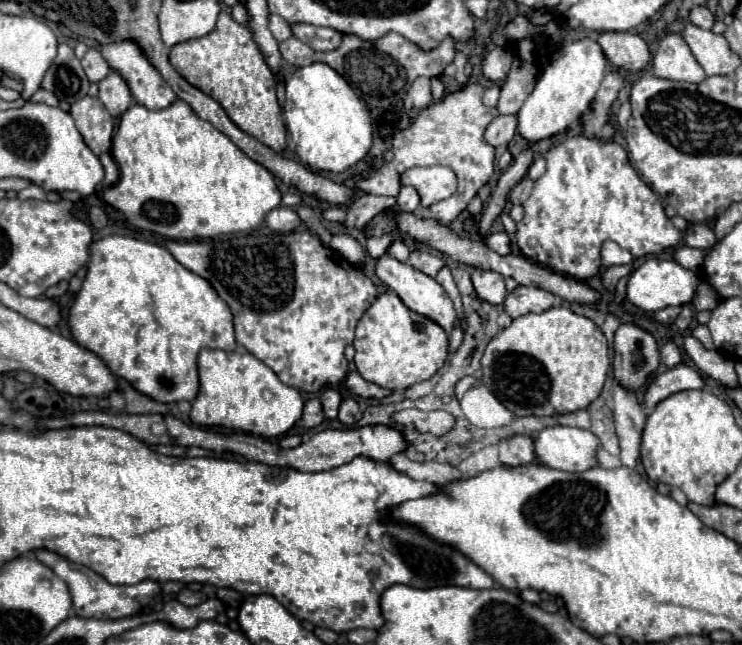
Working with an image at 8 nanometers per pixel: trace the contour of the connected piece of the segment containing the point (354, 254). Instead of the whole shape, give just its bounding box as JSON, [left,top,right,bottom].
[331,233,365,263]

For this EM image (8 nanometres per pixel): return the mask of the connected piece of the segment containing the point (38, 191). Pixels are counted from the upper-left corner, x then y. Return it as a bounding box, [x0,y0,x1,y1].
[19,185,47,201]

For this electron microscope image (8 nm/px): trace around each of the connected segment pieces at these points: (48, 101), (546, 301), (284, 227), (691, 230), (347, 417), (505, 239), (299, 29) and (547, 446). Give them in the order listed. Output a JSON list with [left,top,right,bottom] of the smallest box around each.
[[31,89,59,107],[505,285,555,319],[267,207,301,233],[683,223,717,249],[339,397,361,425],[485,233,511,255],[291,23,343,51],[535,427,599,471]]

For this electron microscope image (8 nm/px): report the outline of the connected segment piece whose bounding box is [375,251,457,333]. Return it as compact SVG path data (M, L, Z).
M385 251L385 253L377 259L377 263L375 263L375 275L377 275L379 281L385 283L393 293L397 293L399 299L401 299L411 311L415 311L415 313L419 313L419 315L425 315L425 317L429 317L431 321L439 323L447 333L453 331L457 313L455 313L455 309L453 309L453 303L451 303L449 295L445 293L445 289L443 289L435 279L431 279L429 275L425 275L425 273L421 273L419 269L411 267L409 263L397 261L395 257L389 255L389 251Z

